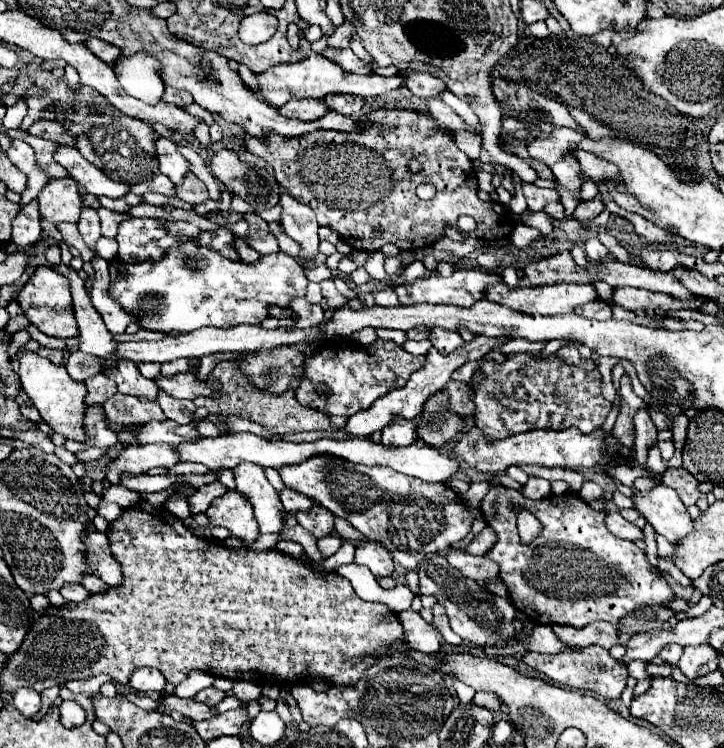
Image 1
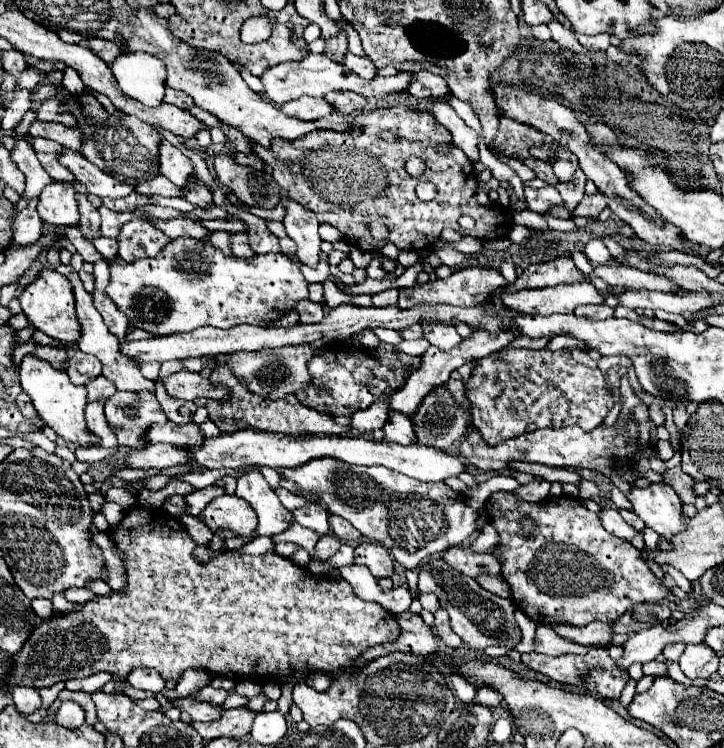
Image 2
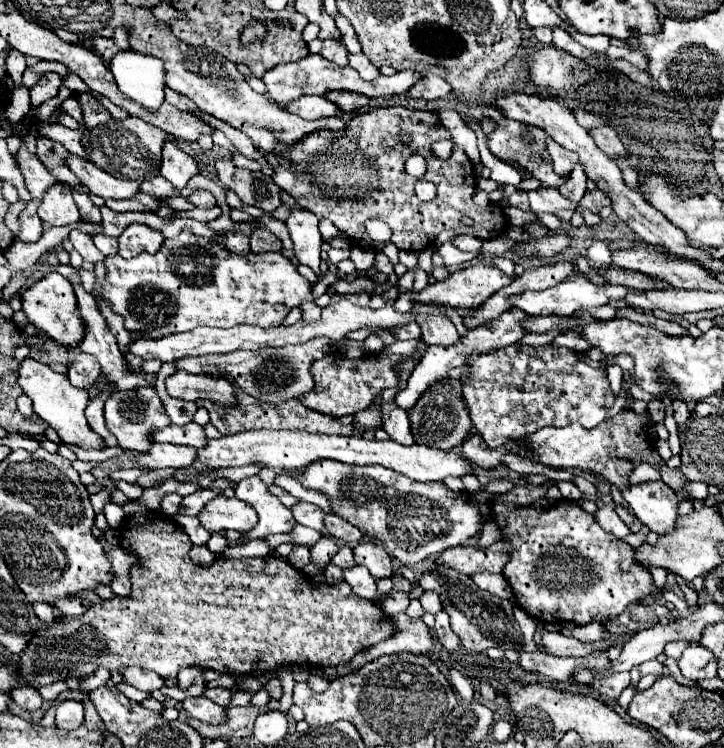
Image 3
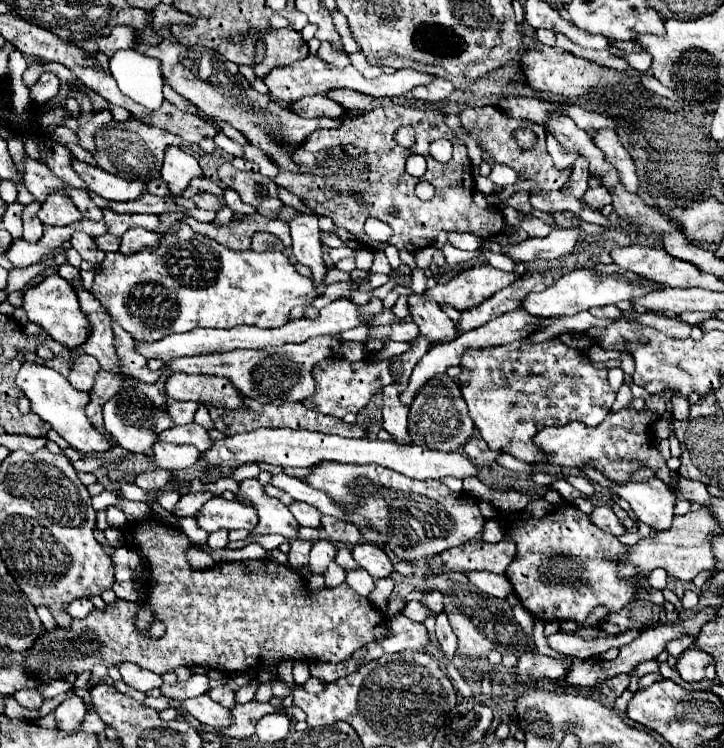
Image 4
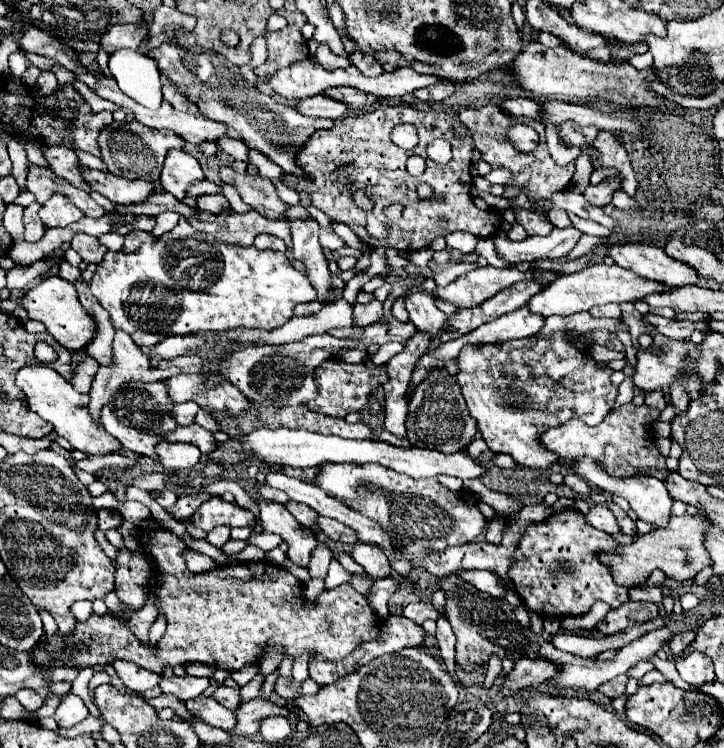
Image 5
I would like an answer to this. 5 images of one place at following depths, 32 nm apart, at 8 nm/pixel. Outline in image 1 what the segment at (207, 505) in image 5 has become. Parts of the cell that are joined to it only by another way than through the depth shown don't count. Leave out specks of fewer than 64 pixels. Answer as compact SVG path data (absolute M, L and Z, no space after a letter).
M228 490L224 496L216 498L206 514L210 516L212 524L228 528L245 546L250 546L260 536L252 504L238 490Z

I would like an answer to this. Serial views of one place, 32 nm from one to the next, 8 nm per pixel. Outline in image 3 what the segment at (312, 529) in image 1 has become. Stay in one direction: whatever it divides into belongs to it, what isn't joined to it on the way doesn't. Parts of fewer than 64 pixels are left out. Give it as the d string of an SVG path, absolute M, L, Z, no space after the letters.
M300 502L292 508L292 514L294 514L294 520L302 526L308 526L308 528L314 528L318 532L324 532L326 530L326 524L324 524L324 518L326 518L326 512L314 504L308 504L308 502Z

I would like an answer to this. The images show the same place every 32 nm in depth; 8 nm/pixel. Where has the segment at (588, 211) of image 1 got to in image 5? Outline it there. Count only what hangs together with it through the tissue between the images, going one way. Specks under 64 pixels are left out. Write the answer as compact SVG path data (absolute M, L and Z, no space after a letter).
M600 182L598 186L588 186L586 192L584 192L584 198L594 204L594 206L600 206L604 208L606 204L612 202L612 194L616 190L616 184L608 184L608 182Z

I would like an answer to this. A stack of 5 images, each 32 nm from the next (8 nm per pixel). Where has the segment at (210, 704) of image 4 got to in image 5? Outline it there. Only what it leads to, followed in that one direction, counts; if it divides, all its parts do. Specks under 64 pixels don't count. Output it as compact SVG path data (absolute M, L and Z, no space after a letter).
M198 696L198 698L188 700L184 704L186 704L186 708L192 716L196 716L198 720L202 720L210 726L218 726L222 730L228 730L228 728L232 728L232 724L236 724L236 718L232 716L232 710L216 704L216 700L212 700L212 698Z

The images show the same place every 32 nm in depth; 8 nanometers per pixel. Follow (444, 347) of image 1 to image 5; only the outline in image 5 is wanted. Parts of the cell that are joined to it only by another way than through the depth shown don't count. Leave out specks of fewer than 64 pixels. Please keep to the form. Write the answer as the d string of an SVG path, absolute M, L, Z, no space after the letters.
M410 288L406 296L406 308L410 314L410 322L432 340L446 332L446 314L436 308L432 296L428 296L426 290L416 292L414 288Z

